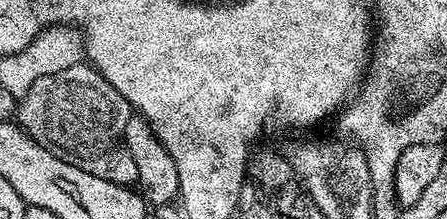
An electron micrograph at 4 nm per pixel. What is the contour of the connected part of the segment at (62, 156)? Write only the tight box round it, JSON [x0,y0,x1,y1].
[16,64,137,187]

